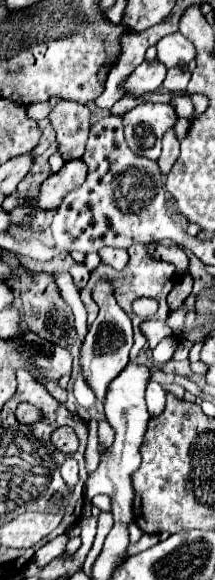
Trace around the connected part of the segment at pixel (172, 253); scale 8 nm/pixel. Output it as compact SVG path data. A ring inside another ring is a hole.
M153 244L151 250L155 250L157 258L163 258L163 260L171 262L177 268L179 274L183 274L187 270L187 266L189 266L189 258L187 258L187 254L185 254L185 250L181 246L159 246L159 244Z

